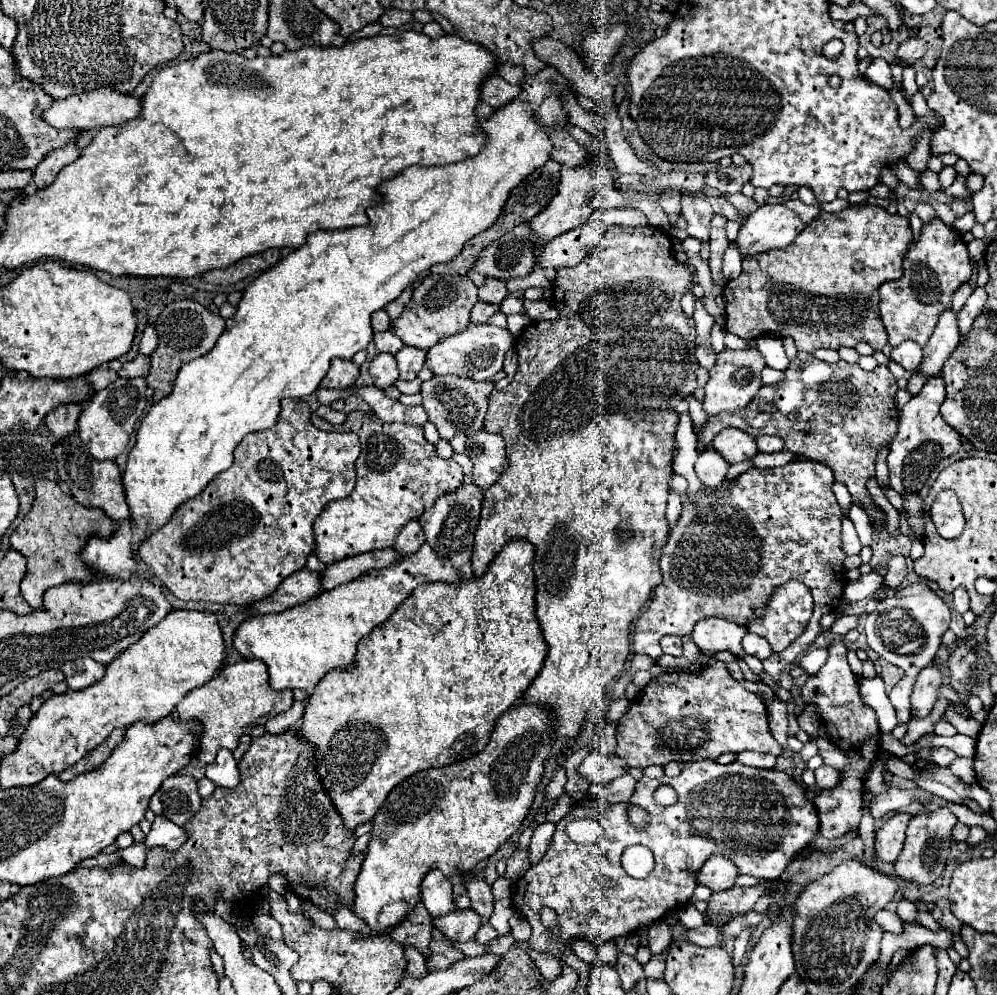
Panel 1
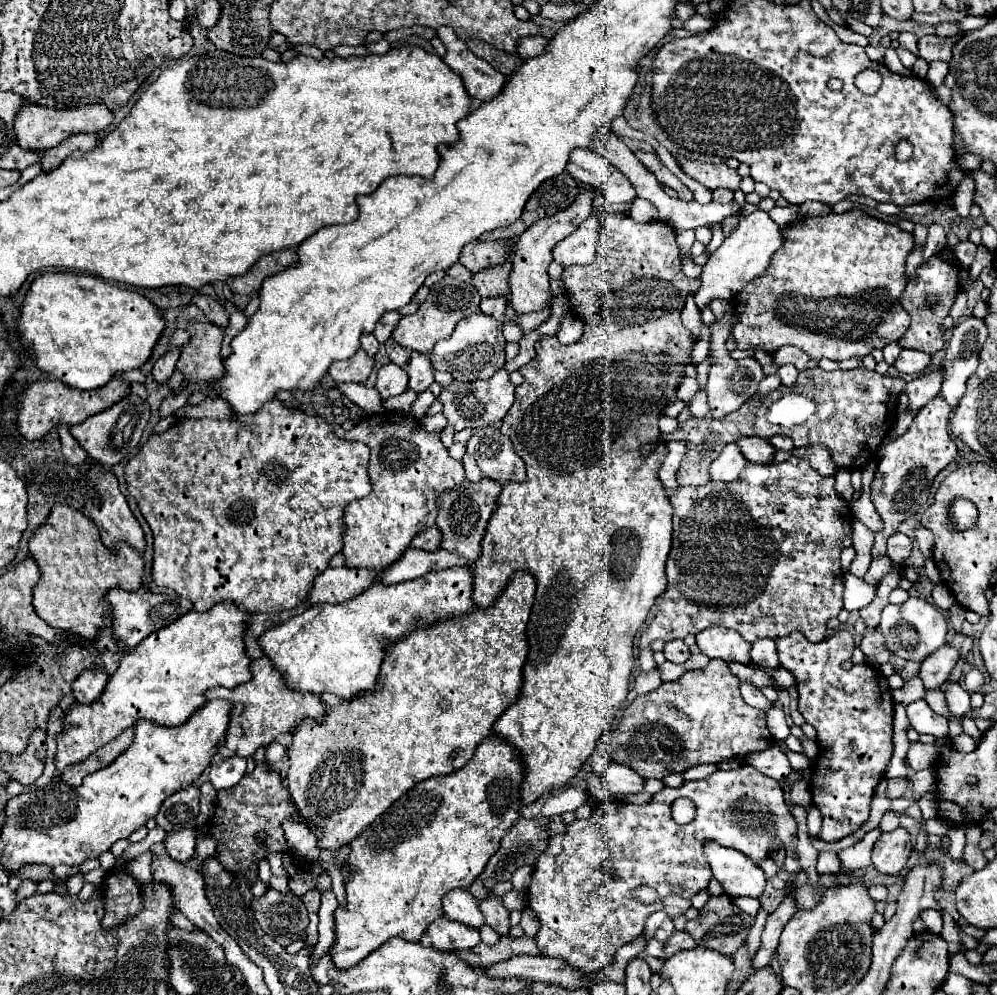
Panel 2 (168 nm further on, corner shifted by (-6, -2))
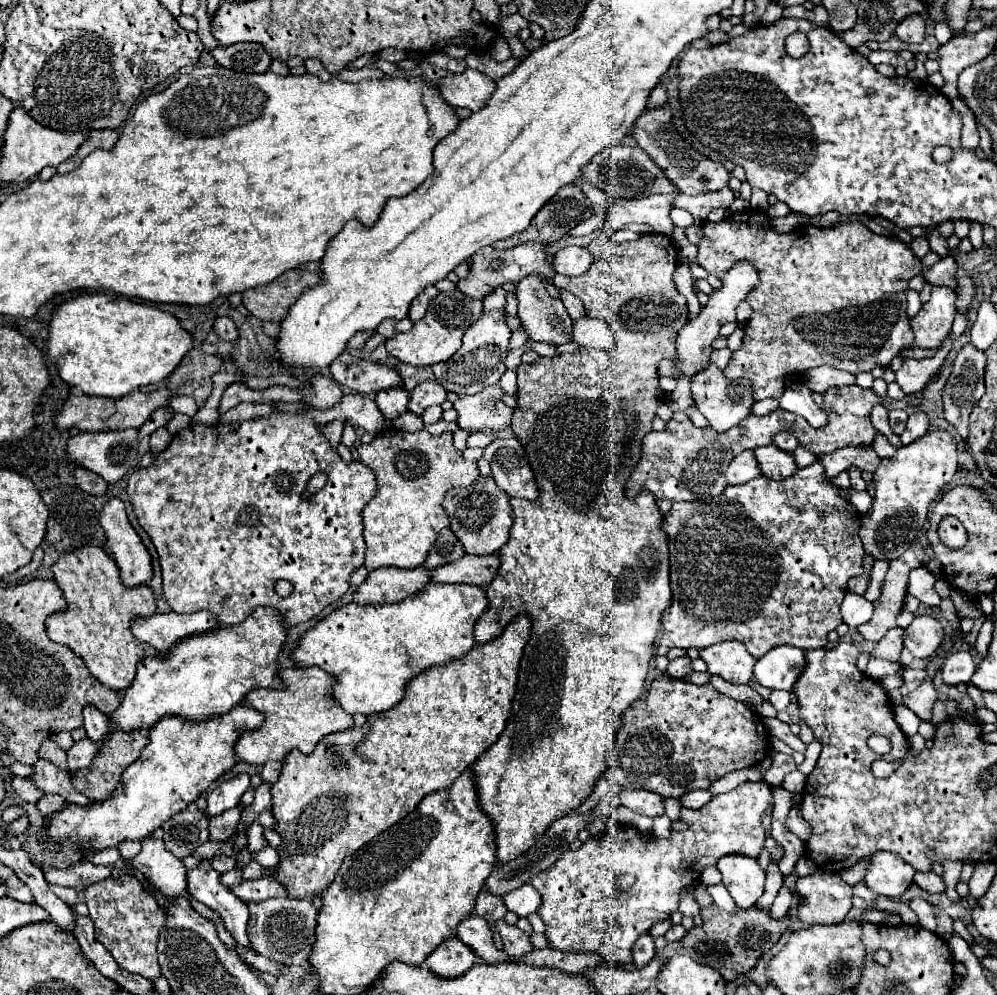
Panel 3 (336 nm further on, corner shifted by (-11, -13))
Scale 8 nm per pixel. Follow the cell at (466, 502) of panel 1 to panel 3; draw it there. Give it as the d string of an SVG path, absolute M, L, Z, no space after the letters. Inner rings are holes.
M477 477L467 487L449 489L445 495L443 507L449 513L451 529L463 543L465 553L491 555L491 553L497 553L507 543L509 529L513 523L509 495L495 485L493 477Z

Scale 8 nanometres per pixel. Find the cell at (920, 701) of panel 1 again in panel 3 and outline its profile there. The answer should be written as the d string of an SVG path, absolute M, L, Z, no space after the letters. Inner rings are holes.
M957 651L957 653L951 653L941 669L941 675L943 675L943 681L947 685L959 685L959 683L969 683L971 681L971 675L975 673L975 663L973 663L973 657L971 653L965 653L965 651Z

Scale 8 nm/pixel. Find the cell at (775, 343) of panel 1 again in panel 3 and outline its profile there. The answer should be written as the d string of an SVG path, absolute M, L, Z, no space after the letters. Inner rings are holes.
M793 383L785 389L779 399L779 409L805 417L813 429L823 429L827 425L827 415L813 403L811 391L803 383Z

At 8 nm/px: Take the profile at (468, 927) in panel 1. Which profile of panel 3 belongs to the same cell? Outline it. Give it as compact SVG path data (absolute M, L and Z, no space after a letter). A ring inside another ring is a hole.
M451 937L447 941L443 941L425 961L427 969L431 973L435 973L437 977L461 977L467 969L471 969L475 965L477 957L471 953L471 949L467 949L467 945L463 945L457 937Z

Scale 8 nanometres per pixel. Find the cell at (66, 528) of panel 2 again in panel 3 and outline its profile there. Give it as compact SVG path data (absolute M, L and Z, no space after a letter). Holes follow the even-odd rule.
M95 545L63 553L63 557L51 569L69 607L65 613L57 613L47 619L45 627L49 639L55 643L63 643L73 653L77 653L89 673L107 689L113 689L117 693L127 691L135 679L139 659L163 657L163 653L151 649L145 643L139 643L131 633L133 619L157 613L151 587L139 585L135 589L127 589L121 583L115 561Z

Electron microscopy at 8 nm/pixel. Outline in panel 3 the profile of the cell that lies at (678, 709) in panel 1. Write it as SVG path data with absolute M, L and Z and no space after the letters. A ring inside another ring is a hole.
M667 675L657 677L647 691L647 697L631 705L621 719L621 731L617 735L615 747L607 753L605 777L619 785L621 789L645 789L659 793L661 797L681 799L685 793L695 789L709 789L711 781L723 775L761 763L771 753L769 733L755 719L755 713L745 703L739 703L709 685L693 685L689 681L667 679Z

